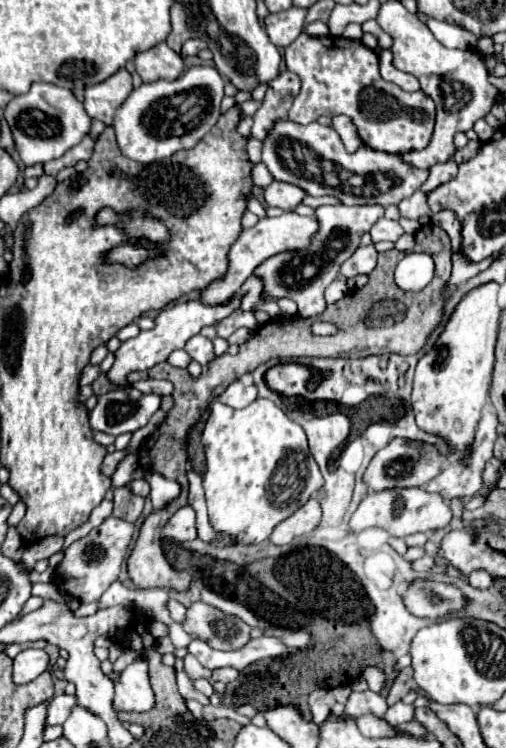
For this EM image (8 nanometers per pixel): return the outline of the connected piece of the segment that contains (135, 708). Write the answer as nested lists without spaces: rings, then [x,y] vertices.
[[[141,658],[116,680],[114,708],[118,712],[148,712],[152,706],[156,706],[156,698],[148,682],[148,662]]]

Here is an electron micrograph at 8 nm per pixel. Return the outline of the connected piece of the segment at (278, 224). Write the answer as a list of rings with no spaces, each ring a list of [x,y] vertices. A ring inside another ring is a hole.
[[[284,212],[278,218],[262,218],[254,228],[244,228],[240,238],[230,248],[230,266],[228,266],[226,278],[212,282],[202,292],[202,302],[206,302],[206,304],[222,304],[222,302],[226,302],[230,296],[234,296],[240,290],[244,280],[266,258],[270,258],[274,254],[280,254],[280,252],[286,252],[286,250],[306,250],[308,242],[312,242],[312,234],[316,234],[318,228],[320,228],[320,224],[316,222],[316,218],[300,216],[296,212]]]

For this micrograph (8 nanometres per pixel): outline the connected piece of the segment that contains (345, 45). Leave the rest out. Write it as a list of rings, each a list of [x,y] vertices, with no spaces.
[[[302,32],[288,48],[286,48],[286,66],[290,72],[298,74],[302,80],[302,90],[296,96],[288,116],[292,122],[310,124],[318,116],[336,116],[344,114],[354,120],[358,126],[358,134],[362,142],[374,150],[404,154],[410,150],[422,150],[428,146],[432,128],[434,128],[434,102],[424,92],[404,92],[392,82],[384,82],[378,72],[378,56],[362,46],[360,42],[346,40],[342,36],[326,36],[326,38],[312,38]]]

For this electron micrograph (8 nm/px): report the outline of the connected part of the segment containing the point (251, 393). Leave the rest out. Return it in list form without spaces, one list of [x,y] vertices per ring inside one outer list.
[[[236,380],[226,388],[222,396],[218,396],[218,400],[232,408],[244,408],[256,400],[256,386],[244,386],[240,380]]]

